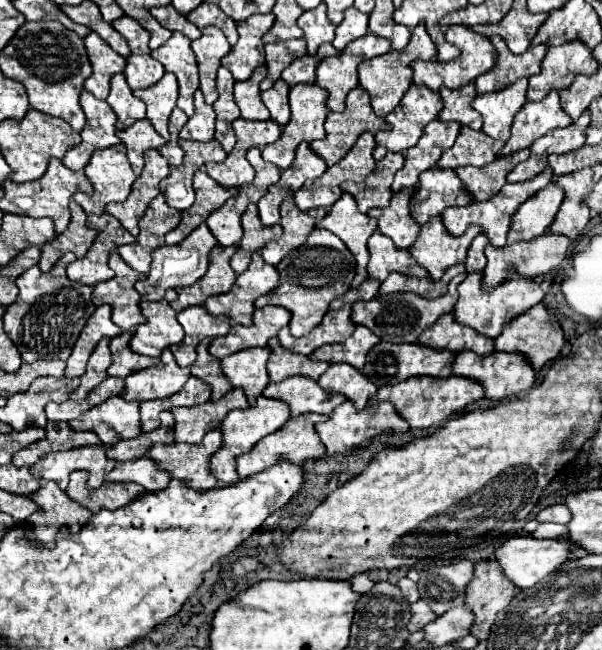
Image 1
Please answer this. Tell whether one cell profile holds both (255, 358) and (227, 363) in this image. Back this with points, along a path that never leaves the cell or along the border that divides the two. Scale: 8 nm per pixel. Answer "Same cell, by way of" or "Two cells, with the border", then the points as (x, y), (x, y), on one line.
Same cell, by way of (243, 359)

